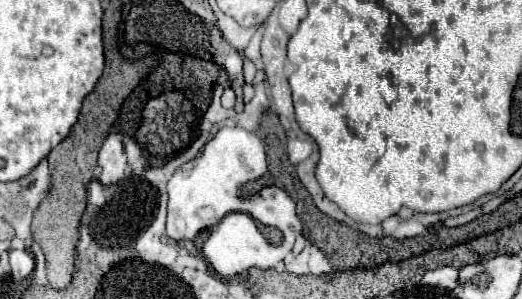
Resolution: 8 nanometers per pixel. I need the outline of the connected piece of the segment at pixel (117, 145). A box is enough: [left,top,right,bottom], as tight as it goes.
[98,132,126,184]

